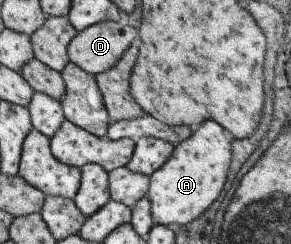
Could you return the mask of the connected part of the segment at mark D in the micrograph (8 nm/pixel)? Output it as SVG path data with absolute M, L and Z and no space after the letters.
M100 22L76 34L68 46L69 61L95 76L111 67L138 37L132 25Z

